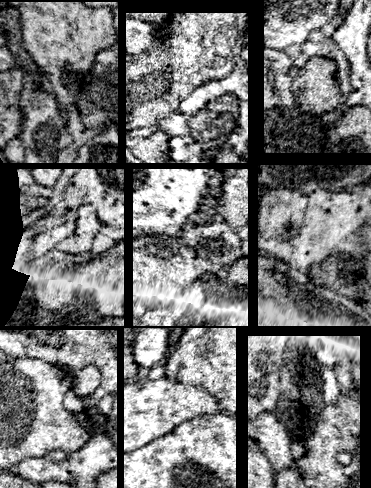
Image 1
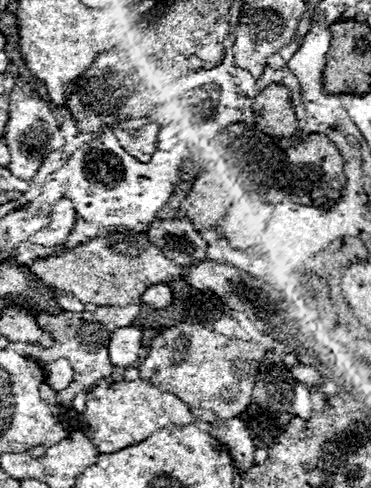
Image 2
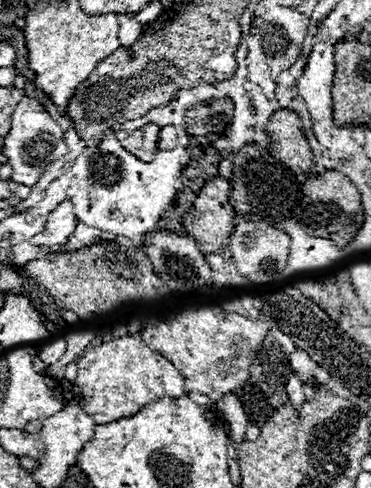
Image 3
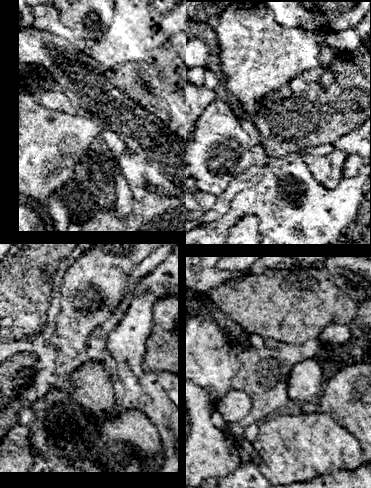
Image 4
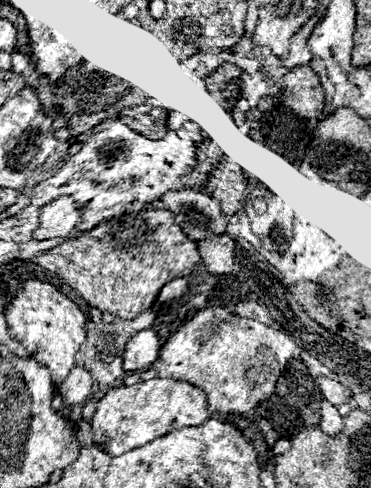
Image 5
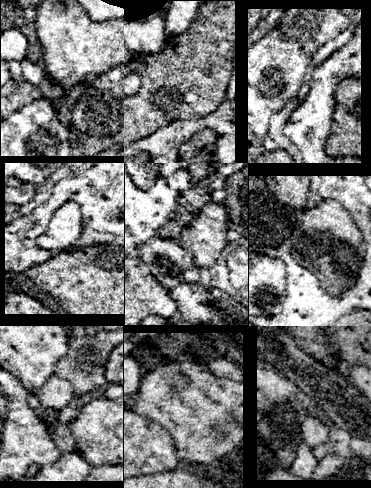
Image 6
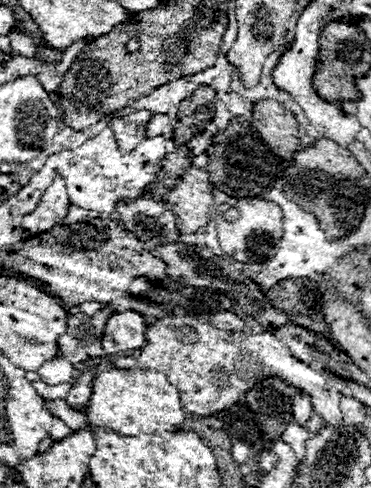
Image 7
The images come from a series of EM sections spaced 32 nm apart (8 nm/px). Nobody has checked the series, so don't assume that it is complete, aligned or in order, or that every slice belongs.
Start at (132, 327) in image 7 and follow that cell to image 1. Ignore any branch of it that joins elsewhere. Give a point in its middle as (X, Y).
(150, 348)

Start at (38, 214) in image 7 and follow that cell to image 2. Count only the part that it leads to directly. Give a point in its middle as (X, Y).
(64, 218)

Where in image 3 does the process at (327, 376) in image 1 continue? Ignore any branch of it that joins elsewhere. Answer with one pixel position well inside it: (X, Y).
(294, 389)

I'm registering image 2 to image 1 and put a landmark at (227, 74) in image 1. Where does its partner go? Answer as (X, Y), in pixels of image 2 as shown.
(216, 65)

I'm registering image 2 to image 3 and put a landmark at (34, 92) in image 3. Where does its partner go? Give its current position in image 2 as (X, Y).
(29, 76)

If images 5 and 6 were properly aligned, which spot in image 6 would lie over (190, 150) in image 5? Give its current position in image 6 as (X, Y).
(175, 200)

